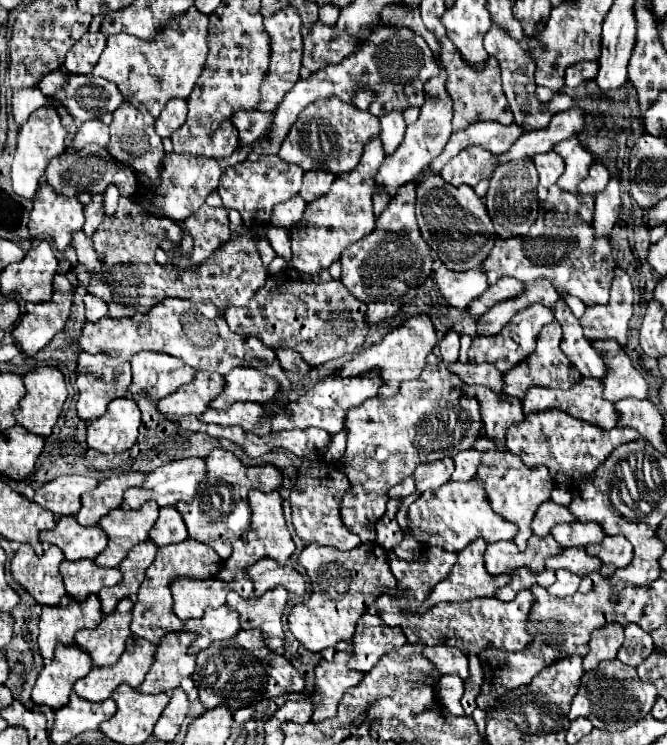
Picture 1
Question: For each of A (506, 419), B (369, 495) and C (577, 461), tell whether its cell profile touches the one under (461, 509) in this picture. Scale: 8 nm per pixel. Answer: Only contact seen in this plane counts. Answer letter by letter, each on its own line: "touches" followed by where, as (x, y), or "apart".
A: apart
B: apart
C: apart

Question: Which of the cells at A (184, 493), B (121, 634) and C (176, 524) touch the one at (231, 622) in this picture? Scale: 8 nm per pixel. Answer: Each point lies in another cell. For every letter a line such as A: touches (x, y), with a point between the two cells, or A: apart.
A: apart
B: apart
C: apart

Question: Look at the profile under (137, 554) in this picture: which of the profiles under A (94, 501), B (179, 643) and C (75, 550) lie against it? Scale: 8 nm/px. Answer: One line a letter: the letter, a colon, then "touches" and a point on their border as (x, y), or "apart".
A: apart
B: apart
C: apart

